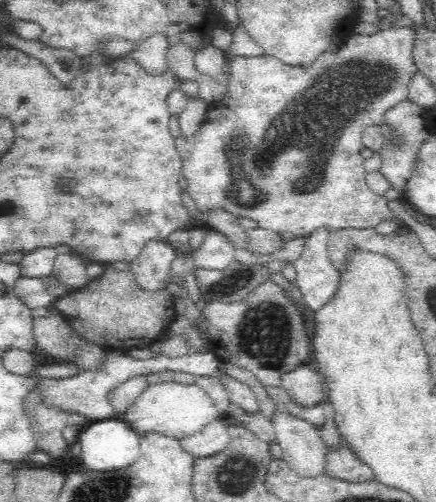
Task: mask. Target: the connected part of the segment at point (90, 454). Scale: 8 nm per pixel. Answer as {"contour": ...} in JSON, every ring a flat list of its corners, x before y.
{"contour":[[117,419,89,425,79,433,77,441,83,449,81,459,93,471,125,471,141,459,141,435]]}

